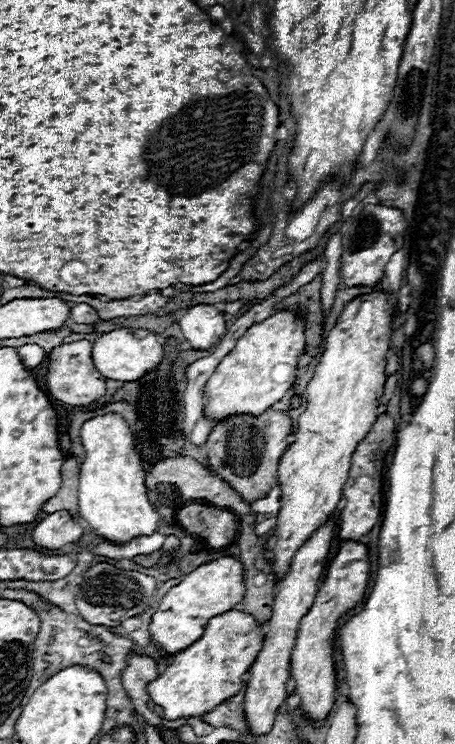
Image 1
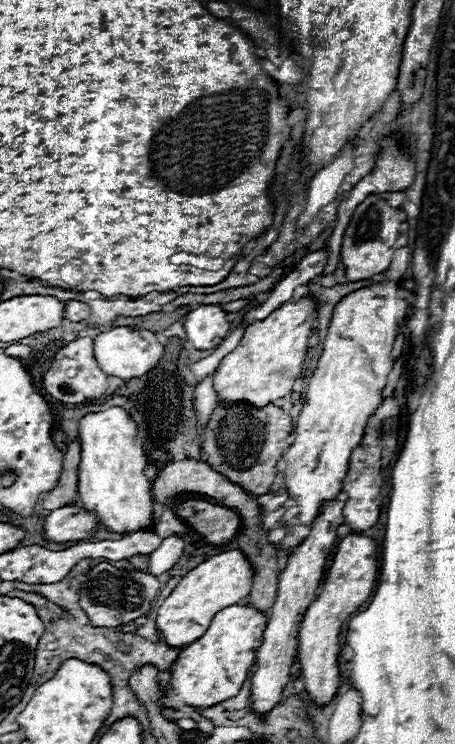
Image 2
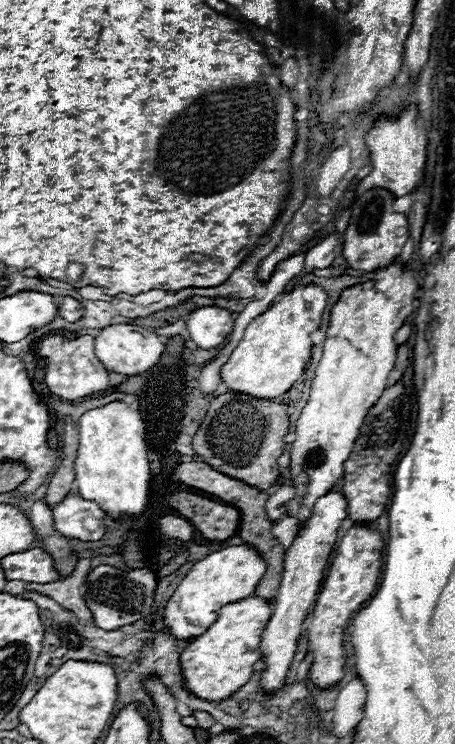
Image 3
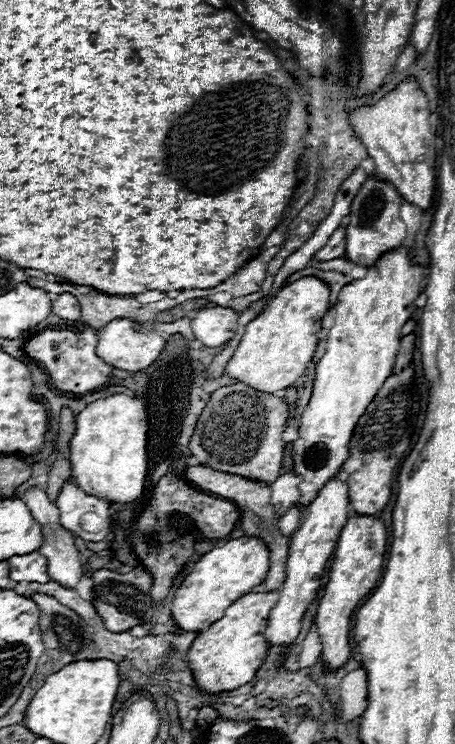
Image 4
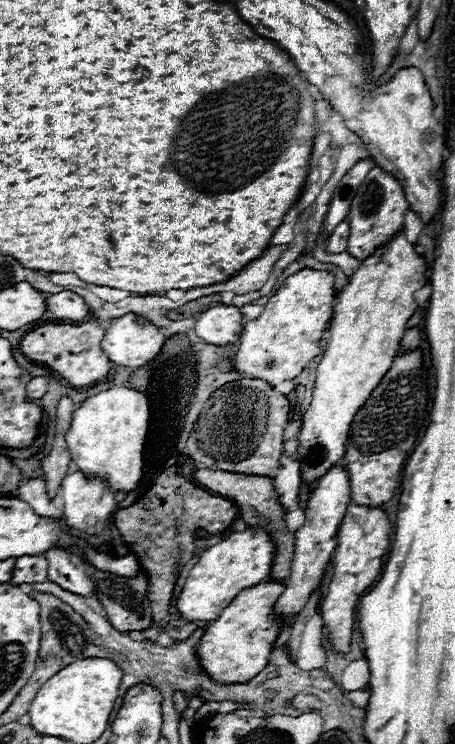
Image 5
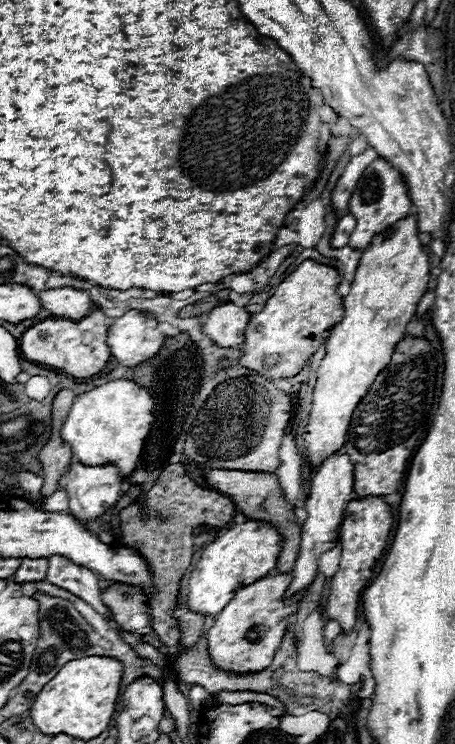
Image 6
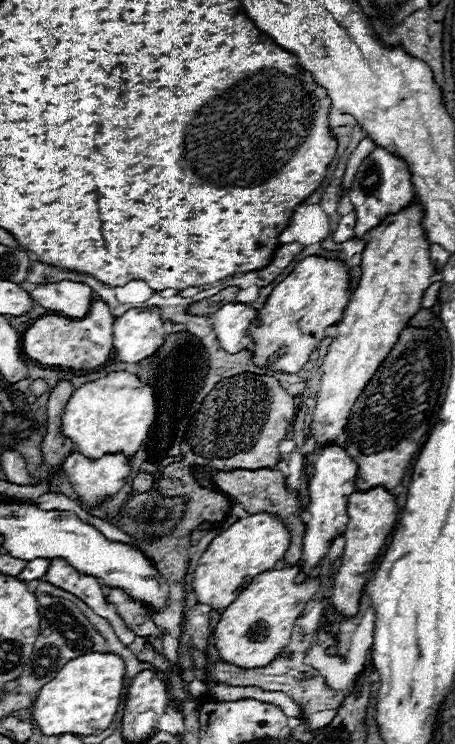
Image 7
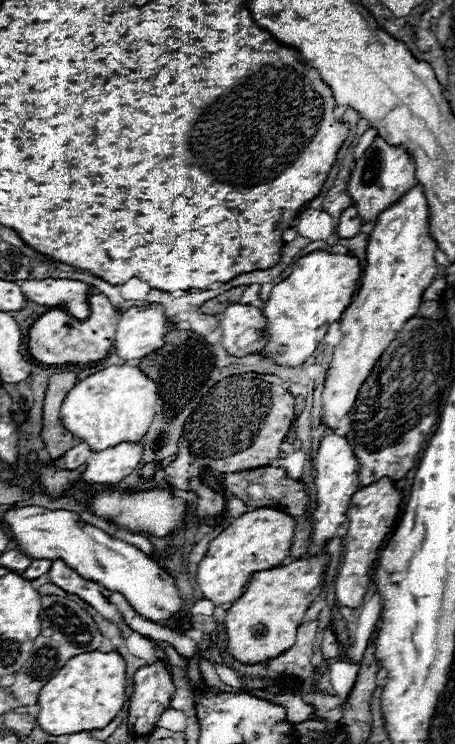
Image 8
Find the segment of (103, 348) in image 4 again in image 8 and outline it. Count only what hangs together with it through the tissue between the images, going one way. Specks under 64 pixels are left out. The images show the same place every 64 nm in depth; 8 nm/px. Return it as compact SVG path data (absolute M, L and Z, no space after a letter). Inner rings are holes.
M162 304L134 306L120 314L116 324L114 352L122 360L144 358L164 344L166 316Z

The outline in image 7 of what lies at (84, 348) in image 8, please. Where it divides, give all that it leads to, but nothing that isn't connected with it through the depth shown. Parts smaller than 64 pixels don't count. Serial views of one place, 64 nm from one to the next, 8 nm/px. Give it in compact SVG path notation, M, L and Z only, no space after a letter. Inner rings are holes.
M94 300L90 312L82 320L70 320L68 316L48 314L38 318L22 336L22 350L28 358L50 364L70 368L74 372L90 372L102 368L112 358L112 326L114 316L110 308L102 300Z

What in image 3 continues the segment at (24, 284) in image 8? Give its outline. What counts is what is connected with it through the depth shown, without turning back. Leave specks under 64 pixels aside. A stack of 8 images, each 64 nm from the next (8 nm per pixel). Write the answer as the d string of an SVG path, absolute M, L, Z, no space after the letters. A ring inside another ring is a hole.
M70 296L62 298L60 304L58 304L58 308L60 308L58 316L64 318L64 320L68 320L68 322L76 322L76 320L80 320L84 316L84 306L78 300L70 298Z

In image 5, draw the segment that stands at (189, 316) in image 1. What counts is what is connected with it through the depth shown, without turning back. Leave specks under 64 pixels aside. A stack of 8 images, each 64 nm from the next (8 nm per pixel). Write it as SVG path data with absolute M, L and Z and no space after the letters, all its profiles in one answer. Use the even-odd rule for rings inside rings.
M214 306L196 316L196 334L214 346L226 346L238 342L242 330L242 312L236 306Z

